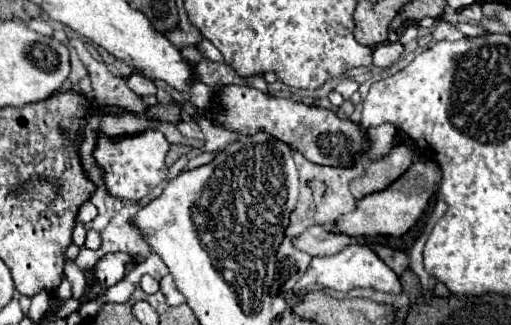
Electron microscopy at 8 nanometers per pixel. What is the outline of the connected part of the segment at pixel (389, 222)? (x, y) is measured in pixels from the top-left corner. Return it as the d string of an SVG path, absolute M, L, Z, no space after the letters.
M414 162L398 180L394 180L386 190L372 192L356 202L356 208L344 216L340 216L332 224L332 232L346 234L352 238L362 236L402 236L406 234L422 216L424 208L428 206L430 196L434 194L436 186L440 184L440 168L434 162Z

